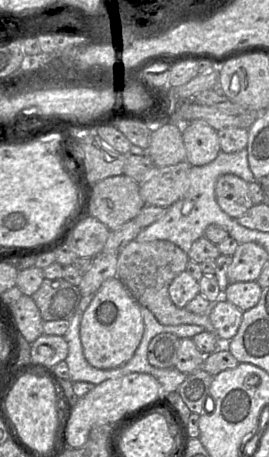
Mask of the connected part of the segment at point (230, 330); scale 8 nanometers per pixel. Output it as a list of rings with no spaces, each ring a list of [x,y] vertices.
[[[223,296],[212,304],[208,316],[222,343],[229,342],[236,335],[242,322],[242,314],[243,311]]]

